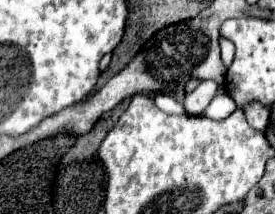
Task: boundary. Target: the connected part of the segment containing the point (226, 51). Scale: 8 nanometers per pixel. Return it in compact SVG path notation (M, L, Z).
M221 38L219 42L221 42L221 58L223 58L223 64L225 64L225 68L229 68L231 62L233 62L235 48L233 48L233 44L231 44L229 40L225 40L225 38Z

